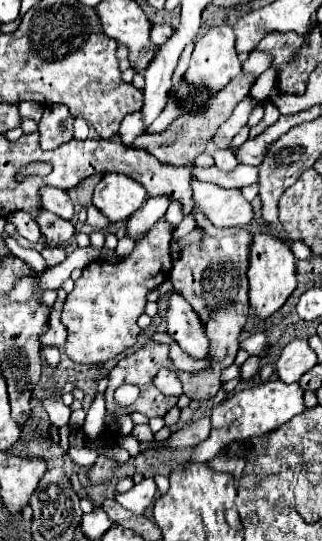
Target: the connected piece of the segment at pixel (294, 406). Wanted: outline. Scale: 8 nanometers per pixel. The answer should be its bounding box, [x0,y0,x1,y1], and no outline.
[192,379,304,461]

